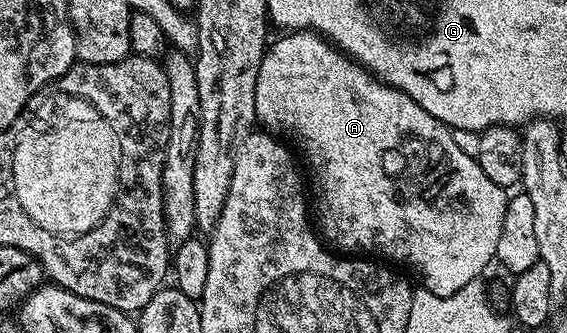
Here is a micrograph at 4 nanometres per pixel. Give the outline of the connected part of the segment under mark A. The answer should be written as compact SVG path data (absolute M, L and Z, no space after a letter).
M310 30L288 32L280 37L284 38L278 39L276 43L273 41L265 49L264 59L258 68L256 117L259 125L265 131L276 136L283 135L293 147L300 146L305 160L312 165L312 174L316 177L314 222L318 227L319 237L333 251L343 252L348 256L372 256L372 253L377 250L382 257L389 258L389 260L384 259L389 263L409 262L420 273L420 278L424 281L421 282L423 289L434 292L434 296L442 296L443 298L454 296L454 292L458 292L458 288L466 288L466 284L477 281L481 277L480 273L488 265L493 265L496 257L498 235L502 233L502 220L506 216L509 200L505 187L494 184L494 180L490 180L490 176L486 176L486 172L482 172L482 168L476 163L475 158L466 156L466 152L461 152L454 145L452 130L445 122L430 116L430 112L426 112L426 108L422 108L417 102L410 100L410 96L406 96L406 92L393 86L387 86L376 75L359 66L348 55L340 53L327 38Z

